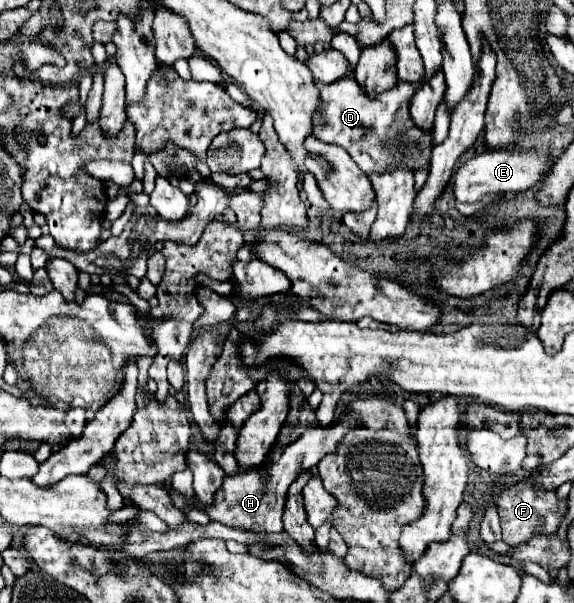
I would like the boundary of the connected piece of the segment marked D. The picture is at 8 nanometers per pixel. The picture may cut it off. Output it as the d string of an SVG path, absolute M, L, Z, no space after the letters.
M349 77L337 79L337 81L329 83L329 85L317 83L317 89L319 89L319 97L321 97L321 105L323 107L319 107L315 111L315 115L313 115L313 135L317 139L321 139L323 143L341 145L351 155L351 159L359 165L361 171L369 173L375 167L383 167L383 163L387 163L387 155L395 155L395 151L403 151L403 155L407 155L407 163L411 163L411 169L419 169L429 161L431 149L433 149L433 145L431 145L433 137L431 135L423 135L423 131L419 131L411 123L409 109L407 109L407 115L403 115L403 123L399 123L399 127L391 129L391 125L393 125L391 119L395 119L395 111L399 111L399 103L407 103L409 105L409 99L413 97L413 85L411 83L397 83L397 87L393 91L385 91L377 99L369 99L363 91L359 91L355 79L349 79Z

